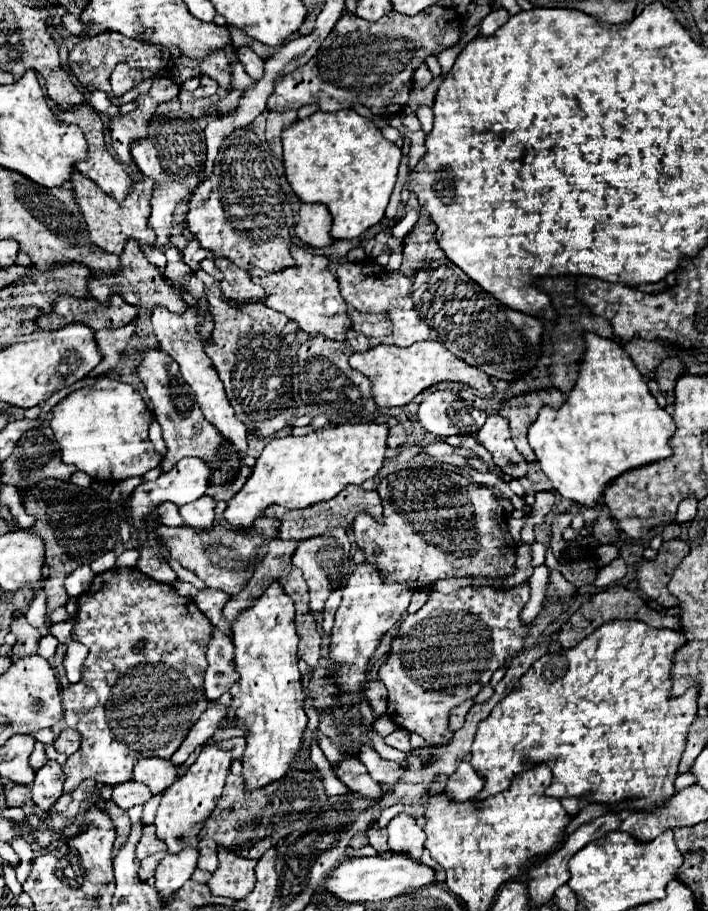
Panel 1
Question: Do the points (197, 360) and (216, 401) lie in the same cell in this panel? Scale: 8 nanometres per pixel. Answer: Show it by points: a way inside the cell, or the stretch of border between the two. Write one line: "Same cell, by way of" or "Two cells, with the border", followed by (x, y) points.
Same cell, by way of (205, 377)

